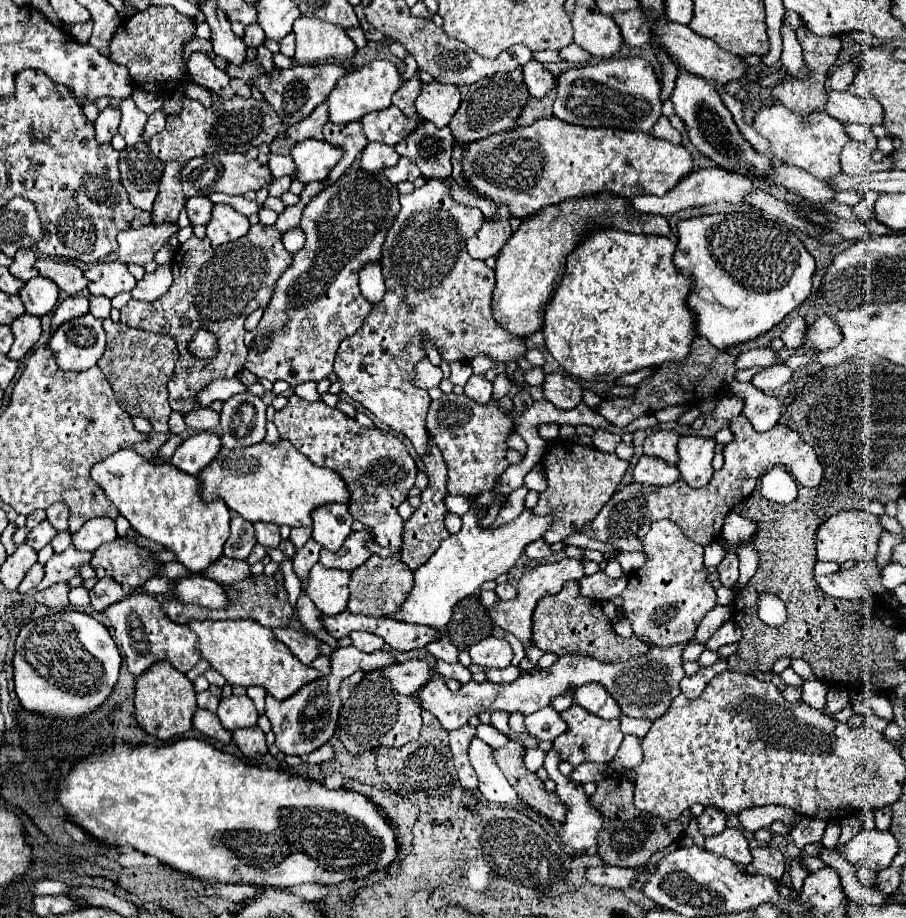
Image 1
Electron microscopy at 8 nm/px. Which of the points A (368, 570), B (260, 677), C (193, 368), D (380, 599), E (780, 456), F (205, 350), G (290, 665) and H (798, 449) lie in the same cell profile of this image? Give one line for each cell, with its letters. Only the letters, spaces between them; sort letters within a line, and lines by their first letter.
A D
B G
C
E H
F

